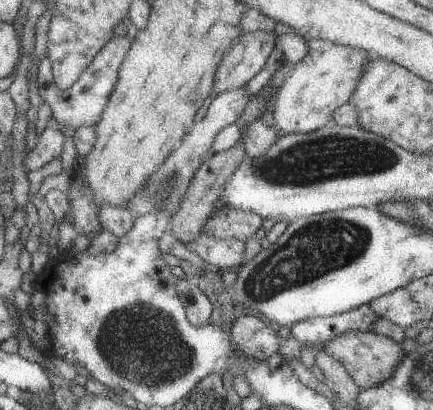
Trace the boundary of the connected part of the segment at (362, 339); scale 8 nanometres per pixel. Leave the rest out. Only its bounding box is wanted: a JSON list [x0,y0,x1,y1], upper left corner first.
[319,330,405,390]

